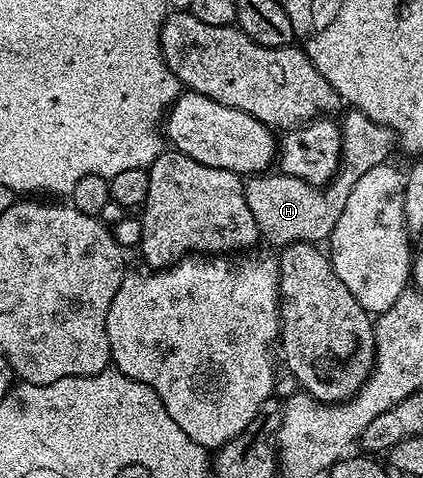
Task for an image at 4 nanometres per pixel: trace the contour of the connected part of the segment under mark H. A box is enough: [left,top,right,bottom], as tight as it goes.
[243,108,396,247]

